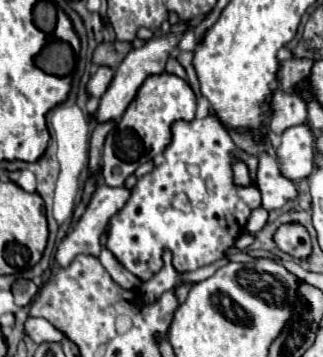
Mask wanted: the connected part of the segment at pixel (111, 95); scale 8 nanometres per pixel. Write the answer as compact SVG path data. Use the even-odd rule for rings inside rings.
M185 22L173 26L173 28L171 28L171 34L169 34L167 38L163 38L163 36L153 38L153 40L147 42L143 48L133 48L133 50L123 58L123 62L121 62L119 68L115 70L115 76L113 76L113 80L111 80L107 92L105 92L105 94L101 96L101 100L99 100L99 108L97 108L97 112L95 112L97 122L103 124L103 122L119 120L119 118L123 116L125 108L131 104L131 100L135 98L135 94L137 94L139 86L145 82L145 78L147 78L149 74L161 74L161 72L165 70L165 62L167 62L171 50L179 44L183 30L185 30Z

